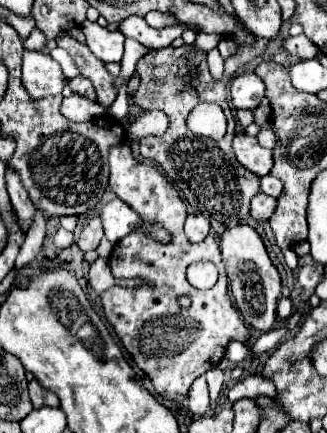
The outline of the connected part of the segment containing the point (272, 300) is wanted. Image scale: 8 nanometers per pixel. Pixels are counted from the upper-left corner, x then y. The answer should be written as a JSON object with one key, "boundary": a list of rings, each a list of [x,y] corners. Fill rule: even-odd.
{"boundary":[[[249,224],[225,228],[225,232],[221,234],[221,254],[231,284],[231,294],[239,306],[241,316],[251,328],[269,330],[275,324],[277,300],[281,298],[281,276],[273,266],[261,236]]]}

